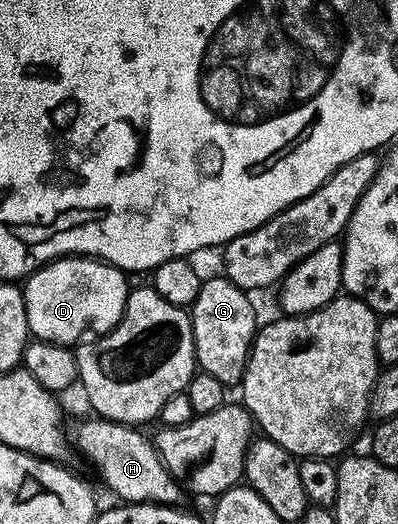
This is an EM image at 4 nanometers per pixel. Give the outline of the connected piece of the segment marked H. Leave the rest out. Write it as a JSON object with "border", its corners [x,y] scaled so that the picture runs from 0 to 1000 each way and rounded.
{"border":[[[234,798],[216,802],[196,819],[181,824],[181,840],[196,845],[206,870],[229,878],[246,891],[256,916],[299,947],[309,964],[402,962],[410,966],[447,966],[460,958],[460,933],[445,916],[427,906],[407,884],[397,857],[354,832],[349,819],[312,809],[286,809],[276,802]]]}

